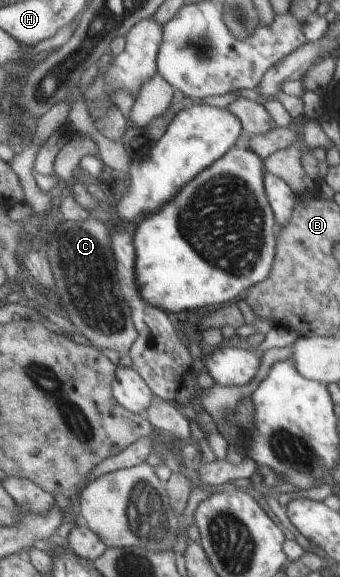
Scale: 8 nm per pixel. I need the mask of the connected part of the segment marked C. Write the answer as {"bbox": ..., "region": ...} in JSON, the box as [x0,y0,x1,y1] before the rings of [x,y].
{"bbox":[47,217,139,357],"region":[[[90,217],[80,221],[62,219],[52,233],[47,250],[63,299],[64,317],[84,335],[81,340],[99,350],[117,351],[120,357],[130,354],[139,333],[130,304],[120,295],[122,289],[118,285],[117,259],[110,225]]]}

